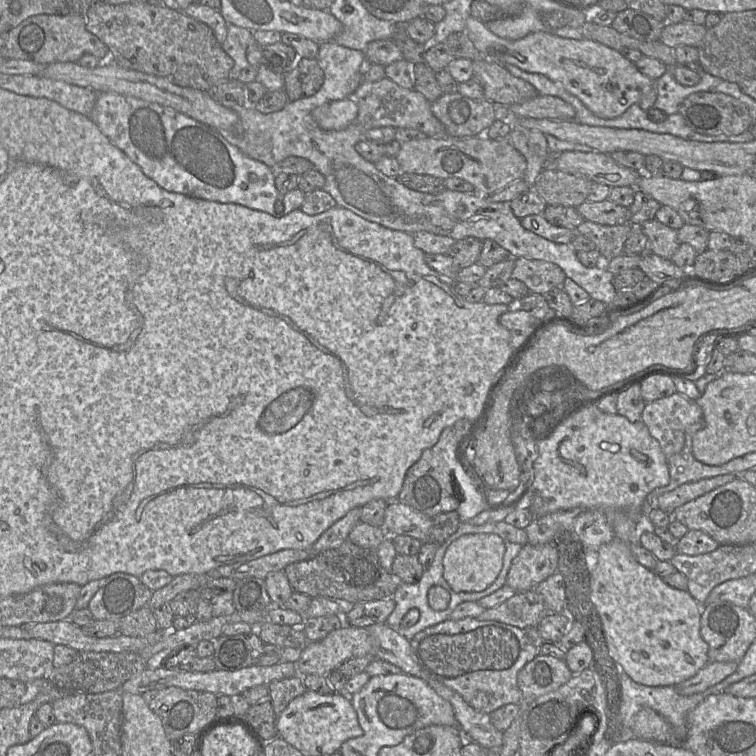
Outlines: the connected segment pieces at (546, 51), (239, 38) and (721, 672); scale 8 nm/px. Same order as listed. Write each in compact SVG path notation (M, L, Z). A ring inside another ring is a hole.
M472 16L466 21L465 33L481 53L482 59L499 65L511 64L529 73L545 75L561 83L602 119L621 116L655 87L655 80L641 73L619 51L592 40L567 39L544 32L531 33L519 40L508 40L495 35Z
M228 24L227 36L221 47L234 61L230 70L230 79L237 79L240 71L250 65L246 57L246 51L251 41L255 41L252 31Z
M709 662L693 677L677 684L676 691L683 696L704 692L734 673L737 662Z

